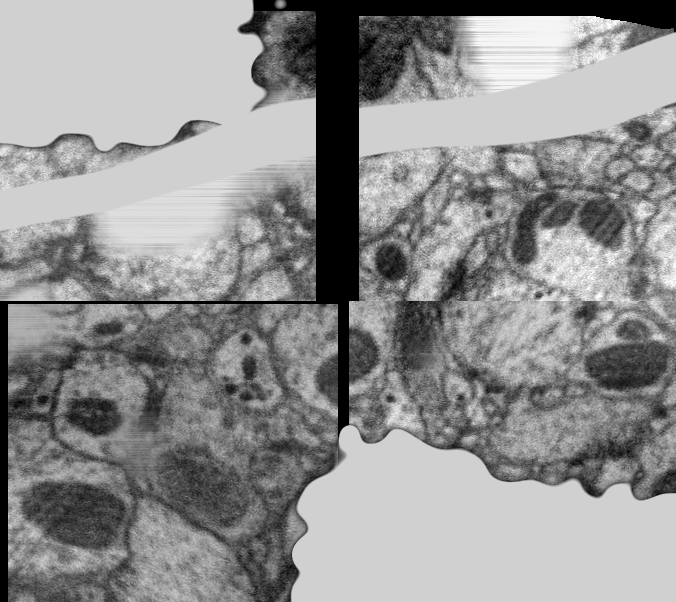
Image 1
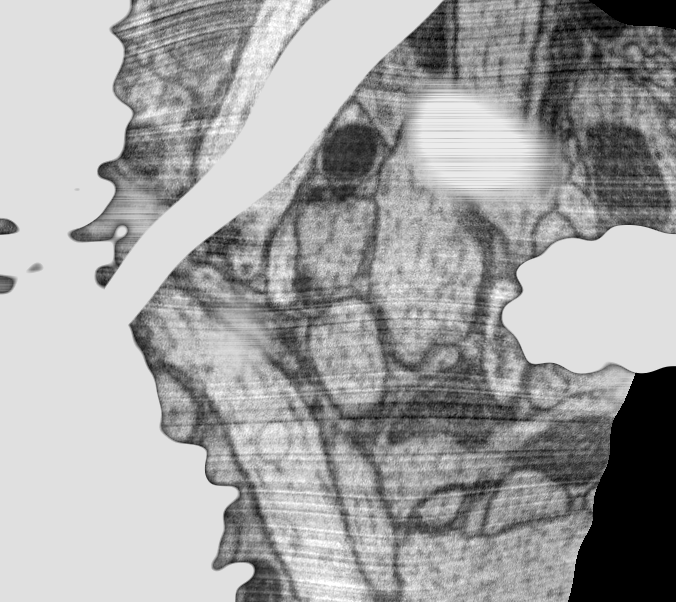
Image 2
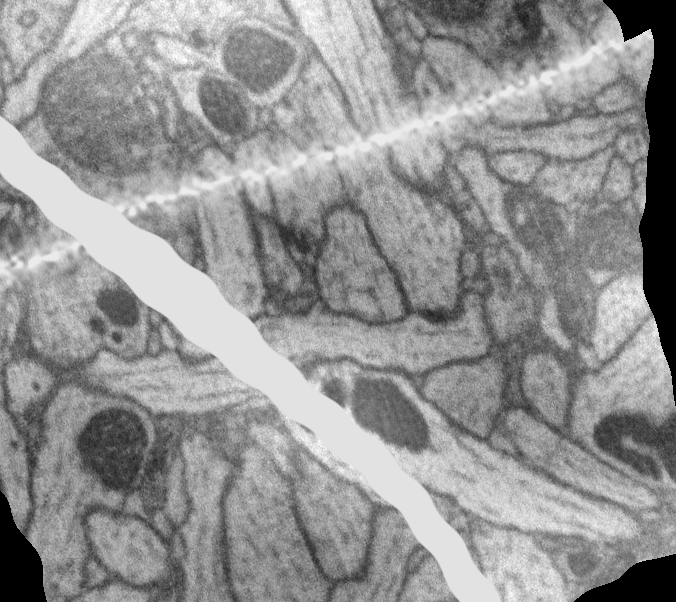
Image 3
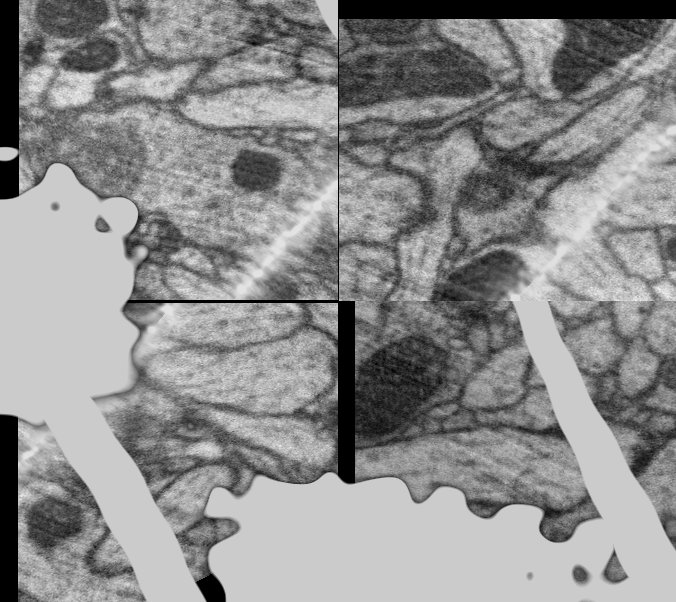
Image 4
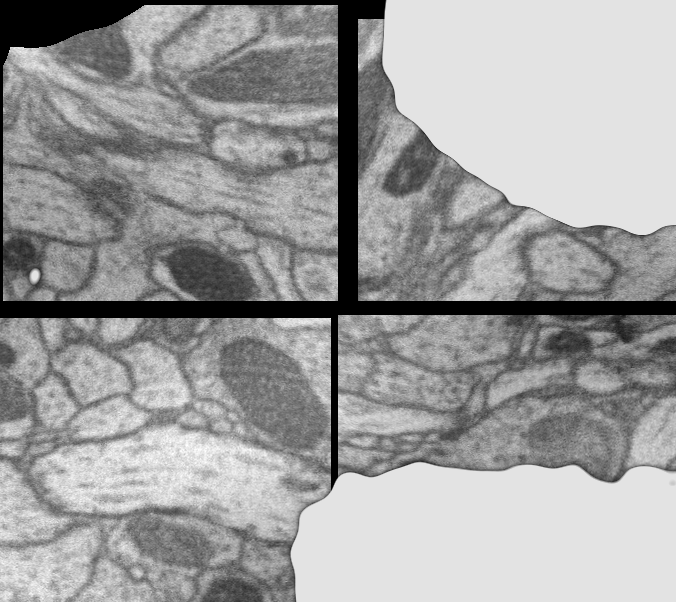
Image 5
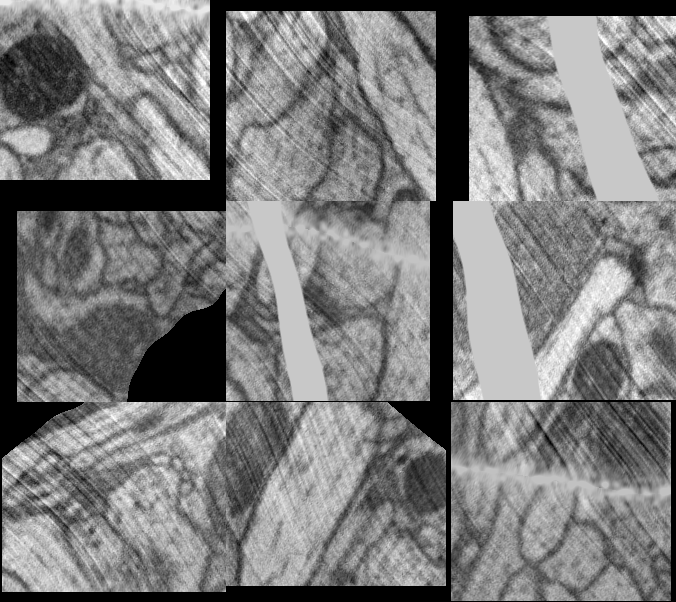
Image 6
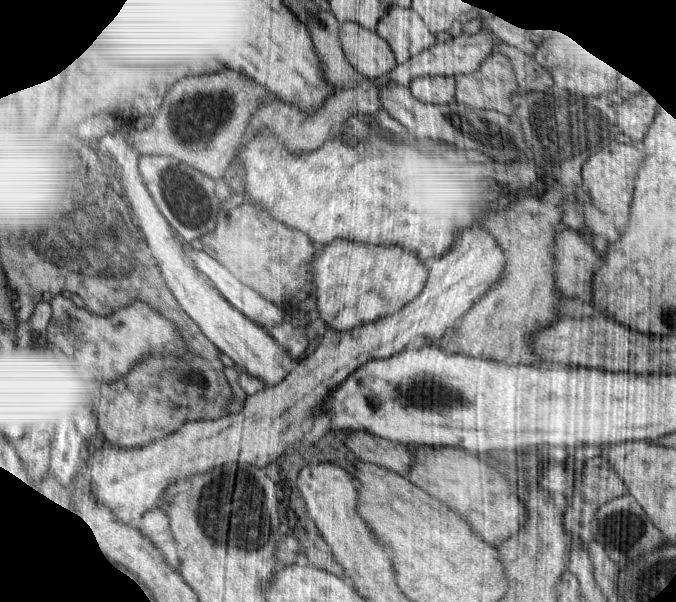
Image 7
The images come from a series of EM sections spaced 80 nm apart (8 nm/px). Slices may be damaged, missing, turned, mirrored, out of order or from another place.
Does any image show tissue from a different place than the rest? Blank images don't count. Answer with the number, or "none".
1

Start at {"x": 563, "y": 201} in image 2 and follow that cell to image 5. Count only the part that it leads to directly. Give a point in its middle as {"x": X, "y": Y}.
{"x": 157, "y": 382}

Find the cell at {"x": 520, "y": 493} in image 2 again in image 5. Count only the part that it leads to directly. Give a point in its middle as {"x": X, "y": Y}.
{"x": 229, "y": 25}

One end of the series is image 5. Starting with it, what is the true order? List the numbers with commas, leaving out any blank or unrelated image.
5, 4, 3, 7, 6, 2

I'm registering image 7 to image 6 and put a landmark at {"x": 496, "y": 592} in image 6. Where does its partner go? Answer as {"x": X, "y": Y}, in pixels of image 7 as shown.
{"x": 415, "y": 103}

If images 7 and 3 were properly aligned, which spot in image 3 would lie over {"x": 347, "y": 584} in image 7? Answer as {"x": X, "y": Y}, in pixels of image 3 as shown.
{"x": 185, "y": 566}

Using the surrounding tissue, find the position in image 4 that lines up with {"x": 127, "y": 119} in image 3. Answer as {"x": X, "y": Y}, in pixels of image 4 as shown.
{"x": 100, "y": 144}

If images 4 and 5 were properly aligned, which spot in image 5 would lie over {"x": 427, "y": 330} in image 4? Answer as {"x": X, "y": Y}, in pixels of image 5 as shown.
{"x": 233, "y": 324}

